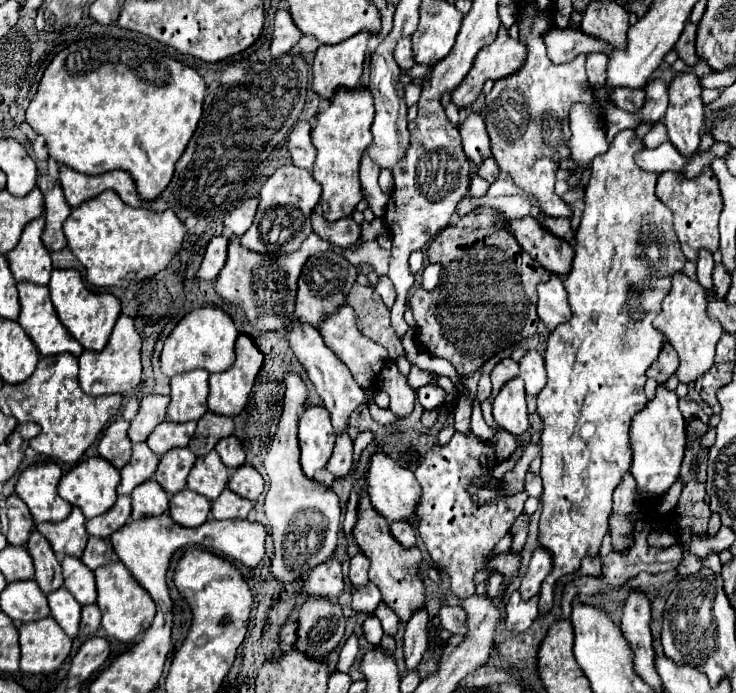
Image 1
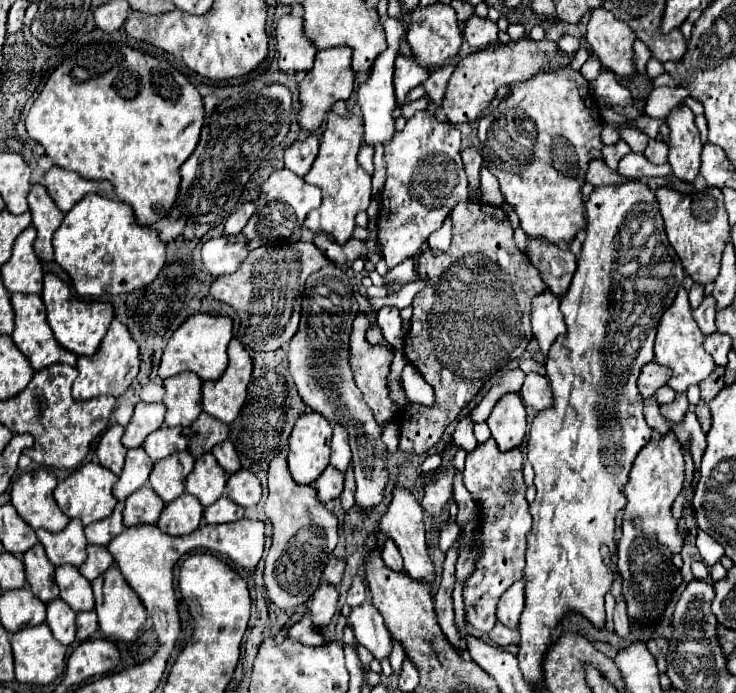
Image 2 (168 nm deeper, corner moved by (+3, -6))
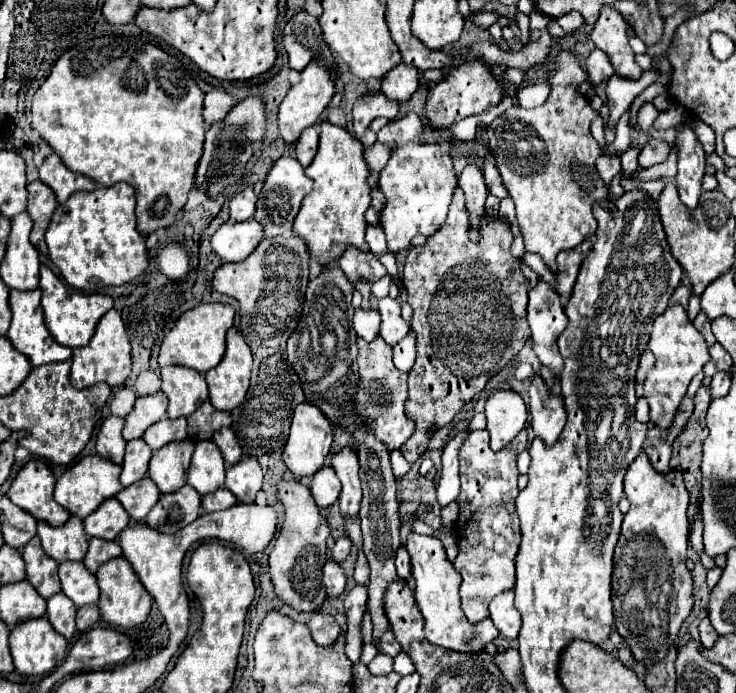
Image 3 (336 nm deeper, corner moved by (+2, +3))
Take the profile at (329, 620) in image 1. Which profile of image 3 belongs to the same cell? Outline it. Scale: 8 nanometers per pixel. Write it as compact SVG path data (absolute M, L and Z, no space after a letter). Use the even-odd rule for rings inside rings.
M332 557L324 565L324 587L326 587L328 597L338 597L346 587L344 569Z

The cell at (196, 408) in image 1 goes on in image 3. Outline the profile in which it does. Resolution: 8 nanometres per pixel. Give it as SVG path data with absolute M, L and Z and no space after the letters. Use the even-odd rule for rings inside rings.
M162 367L162 391L168 397L170 419L192 415L208 399L204 375L190 367Z

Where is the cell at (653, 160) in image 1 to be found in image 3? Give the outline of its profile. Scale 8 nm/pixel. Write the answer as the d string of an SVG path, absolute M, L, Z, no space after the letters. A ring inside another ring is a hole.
M602 155L602 157L598 157L596 169L598 169L598 175L604 181L604 185L610 187L610 181L620 173L620 157Z

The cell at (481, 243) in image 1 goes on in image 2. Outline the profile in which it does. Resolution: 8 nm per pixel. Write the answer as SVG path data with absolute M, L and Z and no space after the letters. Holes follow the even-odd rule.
M467 200L467 202L459 202L453 210L451 210L451 220L453 220L453 240L451 240L451 248L441 252L441 250L425 250L419 254L419 274L421 276L427 276L429 278L429 284L423 292L419 292L415 298L413 298L413 316L411 316L411 328L407 332L407 340L405 340L405 356L407 360L421 372L421 376L425 378L427 384L433 386L435 390L435 396L437 396L437 402L435 406L427 408L427 406L419 406L419 404L407 404L401 414L399 414L399 424L401 424L401 442L399 442L399 448L407 450L407 452L417 452L417 454L423 454L425 450L429 450L431 446L437 444L437 440L441 438L441 434L445 432L445 428L461 414L461 410L473 400L473 396L481 390L481 386L499 370L503 368L509 360L513 358L519 358L523 356L529 340L533 338L533 332L531 332L531 300L533 296L541 294L543 290L547 290L545 282L541 280L537 268L533 268L533 264L529 262L527 254L521 252L517 246L515 246L515 240L513 240L513 228L511 228L511 222L507 218L507 212L503 208L497 208L497 206L489 206L485 202L473 202L473 200Z

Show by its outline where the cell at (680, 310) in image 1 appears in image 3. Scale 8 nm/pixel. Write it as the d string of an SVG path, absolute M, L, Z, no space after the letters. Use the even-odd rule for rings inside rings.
M670 305L662 315L656 317L656 321L652 325L652 335L650 335L648 347L654 353L656 363L650 369L650 373L646 375L644 397L650 403L650 419L656 427L660 427L660 431L662 431L660 439L666 441L668 429L674 423L674 415L678 411L680 401L686 395L688 383L692 381L694 375L698 375L702 371L706 361L710 361L710 353L708 353L708 345L706 345L704 337L688 321L686 309L680 305Z

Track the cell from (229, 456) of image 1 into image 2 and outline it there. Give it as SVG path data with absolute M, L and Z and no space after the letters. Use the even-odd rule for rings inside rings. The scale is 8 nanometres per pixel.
M229 440L217 444L217 446L211 450L211 454L217 458L219 466L221 466L227 474L233 474L233 472L241 470L241 462L239 462L239 456L237 456L237 452L235 452L235 446L233 446Z

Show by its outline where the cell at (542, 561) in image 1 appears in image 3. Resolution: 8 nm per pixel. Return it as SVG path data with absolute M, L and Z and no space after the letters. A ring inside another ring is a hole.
M506 591L492 599L490 603L490 619L506 639L516 639L520 631L520 613L514 607L514 591Z

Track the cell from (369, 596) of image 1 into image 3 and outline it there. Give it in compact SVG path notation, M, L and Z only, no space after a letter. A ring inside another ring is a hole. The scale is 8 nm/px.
M392 631L384 633L384 637L380 641L380 647L382 647L382 653L386 653L390 657L396 657L398 653L402 653L402 647L398 645L398 641L396 641L396 637L394 637Z

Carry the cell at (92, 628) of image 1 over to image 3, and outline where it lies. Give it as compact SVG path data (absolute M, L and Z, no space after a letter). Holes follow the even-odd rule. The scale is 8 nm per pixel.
M84 605L78 609L76 613L76 627L80 631L86 631L90 627L94 627L100 621L100 613L98 613L98 605Z

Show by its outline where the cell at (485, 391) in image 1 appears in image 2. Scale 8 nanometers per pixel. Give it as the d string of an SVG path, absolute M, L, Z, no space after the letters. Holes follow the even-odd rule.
M469 414L459 420L459 424L457 424L455 432L453 432L453 440L455 440L457 446L465 448L467 452L471 452L477 446L477 440L473 436L473 420L471 420Z

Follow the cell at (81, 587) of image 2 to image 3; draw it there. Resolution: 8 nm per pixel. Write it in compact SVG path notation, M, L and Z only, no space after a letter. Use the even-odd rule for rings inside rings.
M64 561L58 565L58 577L62 593L74 601L76 607L92 605L98 601L98 585L94 573L90 573L78 561Z

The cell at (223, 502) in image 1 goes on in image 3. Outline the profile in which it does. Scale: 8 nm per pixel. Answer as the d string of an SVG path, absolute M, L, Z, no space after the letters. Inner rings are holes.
M224 487L202 497L202 509L206 513L210 513L210 511L222 511L222 509L228 509L228 507L232 507L236 503L238 503L238 499L228 489L224 489Z

